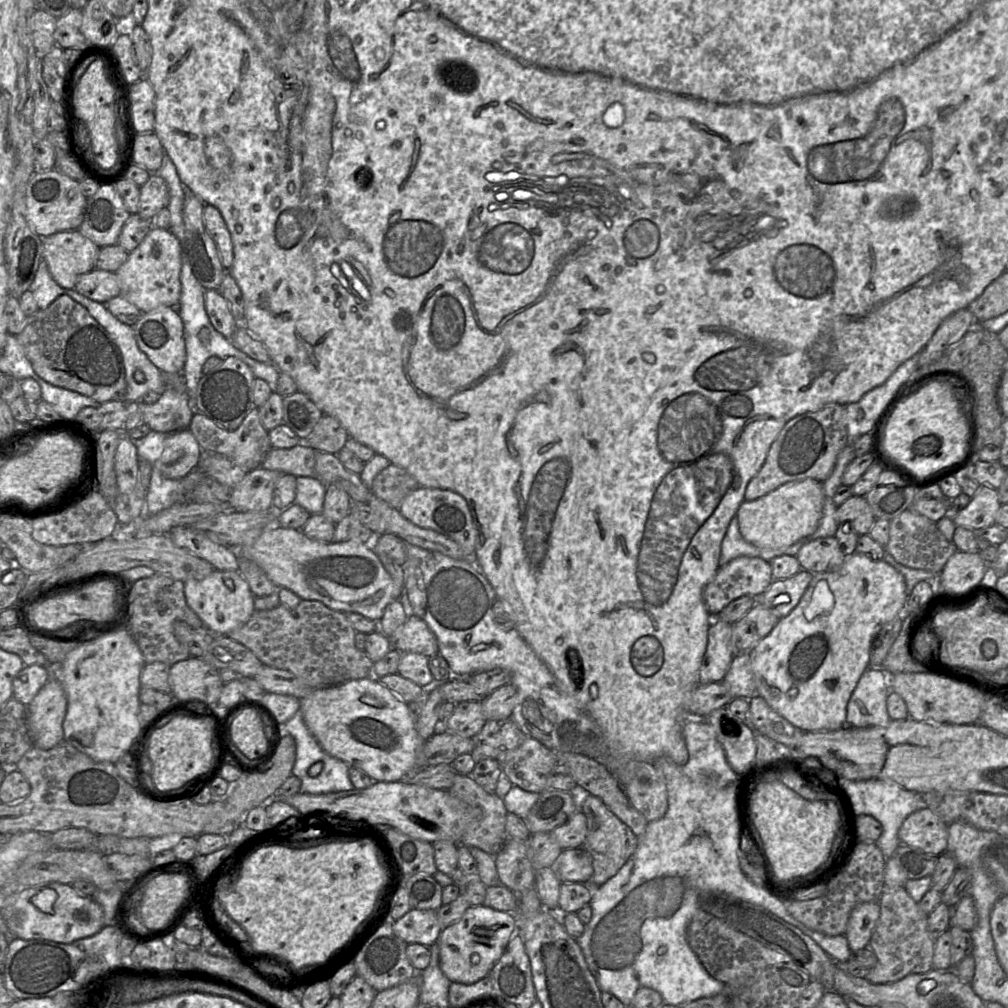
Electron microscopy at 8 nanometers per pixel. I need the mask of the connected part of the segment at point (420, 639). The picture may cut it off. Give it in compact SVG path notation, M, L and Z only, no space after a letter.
M411 615L389 637L392 648L401 653L415 652L427 657L439 654L438 641L428 624L416 615Z

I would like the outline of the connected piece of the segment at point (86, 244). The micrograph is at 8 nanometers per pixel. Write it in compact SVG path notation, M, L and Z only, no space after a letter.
M78 230L62 231L42 237L43 259L55 282L74 289L77 278L96 268L98 247Z

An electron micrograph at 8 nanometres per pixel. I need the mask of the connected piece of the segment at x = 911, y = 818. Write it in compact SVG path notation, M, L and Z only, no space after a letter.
M929 808L910 814L898 831L901 844L939 856L947 849L948 825Z

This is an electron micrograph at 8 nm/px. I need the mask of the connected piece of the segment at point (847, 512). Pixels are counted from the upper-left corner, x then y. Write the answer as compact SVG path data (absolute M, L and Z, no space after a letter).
M852 495L837 507L836 520L839 525L849 523L858 535L866 535L869 534L876 518L864 496Z

